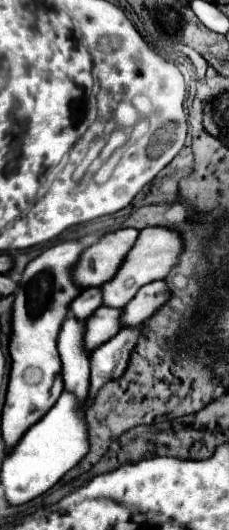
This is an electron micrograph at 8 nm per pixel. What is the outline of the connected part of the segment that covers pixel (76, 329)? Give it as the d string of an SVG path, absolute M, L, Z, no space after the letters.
M68 315L58 333L58 353L62 361L64 391L84 403L90 389L90 353L82 349L82 333L84 323Z

